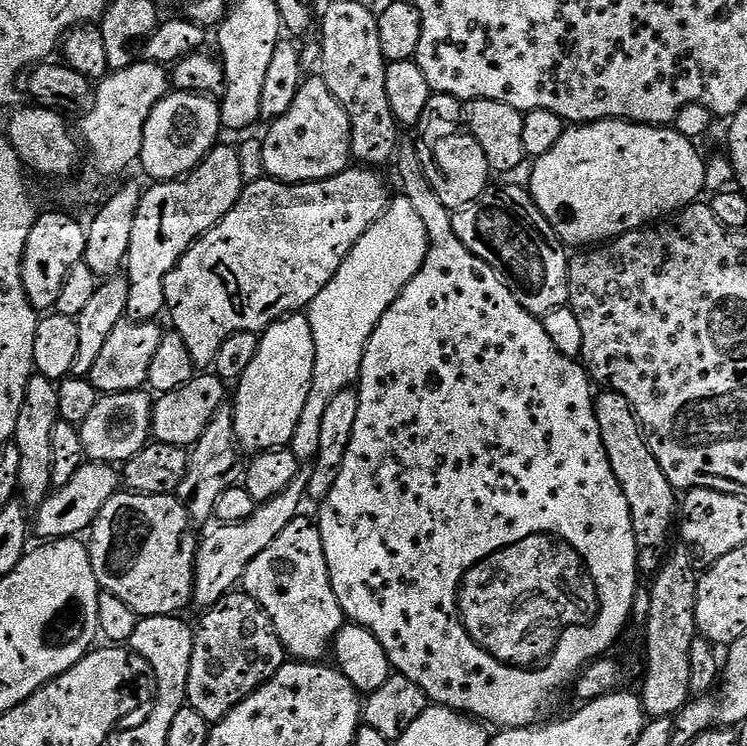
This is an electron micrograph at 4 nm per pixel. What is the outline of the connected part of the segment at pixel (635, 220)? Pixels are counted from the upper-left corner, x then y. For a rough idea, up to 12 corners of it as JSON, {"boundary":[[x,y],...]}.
{"boundary":[[674,128],[565,129],[535,157],[532,200],[561,244],[611,242],[701,197],[706,166]]}

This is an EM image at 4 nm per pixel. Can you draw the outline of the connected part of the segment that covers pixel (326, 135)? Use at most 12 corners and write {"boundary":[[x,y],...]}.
{"boundary":[[318,74],[267,127],[271,179],[309,184],[349,167],[352,127]]}

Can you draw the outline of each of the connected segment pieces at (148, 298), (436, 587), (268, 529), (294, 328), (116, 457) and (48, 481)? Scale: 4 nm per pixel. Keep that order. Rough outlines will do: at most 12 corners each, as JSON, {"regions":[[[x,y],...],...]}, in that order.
{"regions":[[[217,146],[140,198],[128,315],[165,311],[164,279],[238,202],[240,153]],[[454,234],[318,527],[433,705],[530,728],[624,632],[593,381]],[[310,471],[199,541],[192,600],[213,608],[306,504]],[[307,315],[264,329],[234,384],[237,445],[291,445],[315,361]],[[109,392],[79,424],[97,464],[123,465],[150,443],[153,397]],[[28,380],[14,443],[18,496],[32,510],[53,491],[56,384]]]}

